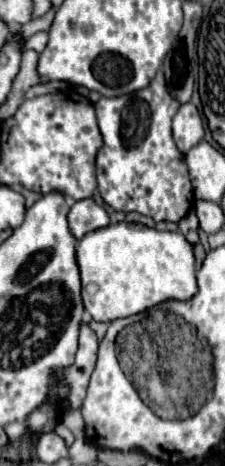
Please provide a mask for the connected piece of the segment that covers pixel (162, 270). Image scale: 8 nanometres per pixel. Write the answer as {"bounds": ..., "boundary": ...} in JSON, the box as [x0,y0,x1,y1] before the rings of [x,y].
{"bounds":[76,223,196,323],"boundary":[[[116,223],[96,231],[90,231],[78,241],[76,263],[82,277],[82,301],[84,309],[92,315],[94,321],[110,323],[128,315],[136,315],[164,299],[190,299],[196,293],[196,271],[194,271],[194,253],[192,245],[182,233],[156,231],[140,223]]]}

